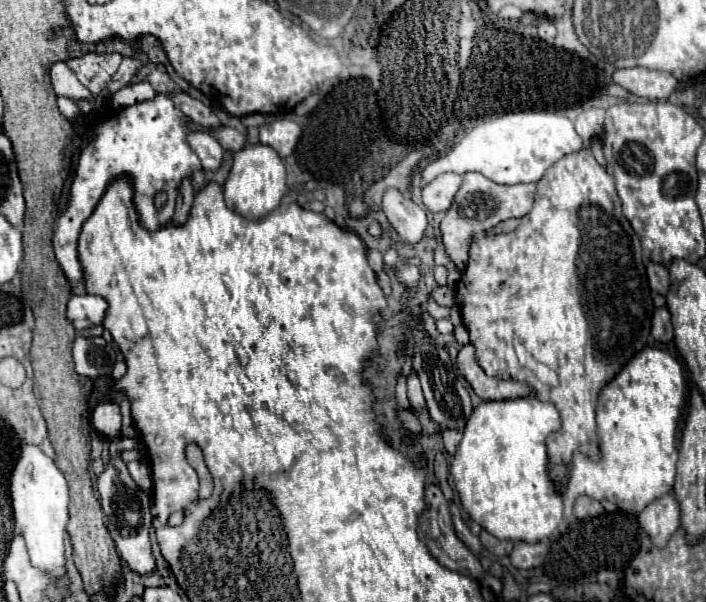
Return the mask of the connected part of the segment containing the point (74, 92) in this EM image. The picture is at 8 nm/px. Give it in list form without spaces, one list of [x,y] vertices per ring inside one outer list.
[[[57,61],[57,63],[51,65],[51,85],[53,85],[57,95],[69,97],[73,101],[91,99],[89,89],[79,83],[77,75],[67,67],[65,61]]]

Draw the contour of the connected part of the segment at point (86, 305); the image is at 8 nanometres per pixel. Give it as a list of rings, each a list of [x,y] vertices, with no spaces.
[[[73,295],[67,303],[67,319],[77,331],[101,325],[105,317],[107,303],[97,295]]]

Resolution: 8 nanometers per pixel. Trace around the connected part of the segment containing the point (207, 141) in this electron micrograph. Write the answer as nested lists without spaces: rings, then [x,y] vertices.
[[[189,133],[187,143],[195,151],[195,155],[201,159],[201,165],[205,169],[215,171],[221,165],[223,147],[209,133]]]

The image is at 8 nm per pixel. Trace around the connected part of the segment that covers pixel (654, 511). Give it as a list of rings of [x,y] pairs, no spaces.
[[[673,493],[655,499],[639,513],[641,529],[649,533],[651,541],[657,547],[665,547],[673,531],[677,531],[679,519],[681,519],[681,507]]]

